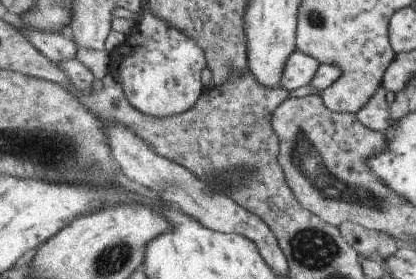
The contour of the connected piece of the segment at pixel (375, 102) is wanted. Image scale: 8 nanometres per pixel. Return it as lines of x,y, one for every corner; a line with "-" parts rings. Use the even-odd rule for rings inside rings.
383,86
380,87
357,117
369,129
388,135
393,122
391,121
391,105
386,101
386,93
387,90

